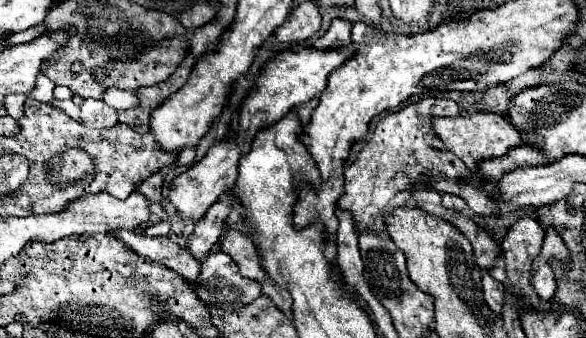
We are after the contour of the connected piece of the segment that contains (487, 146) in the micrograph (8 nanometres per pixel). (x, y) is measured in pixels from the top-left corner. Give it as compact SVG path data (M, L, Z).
M467 112L465 116L459 114L457 118L431 118L431 124L441 142L453 154L457 154L471 172L475 172L475 162L503 156L509 148L523 144L521 134L507 122L507 118L493 112Z

